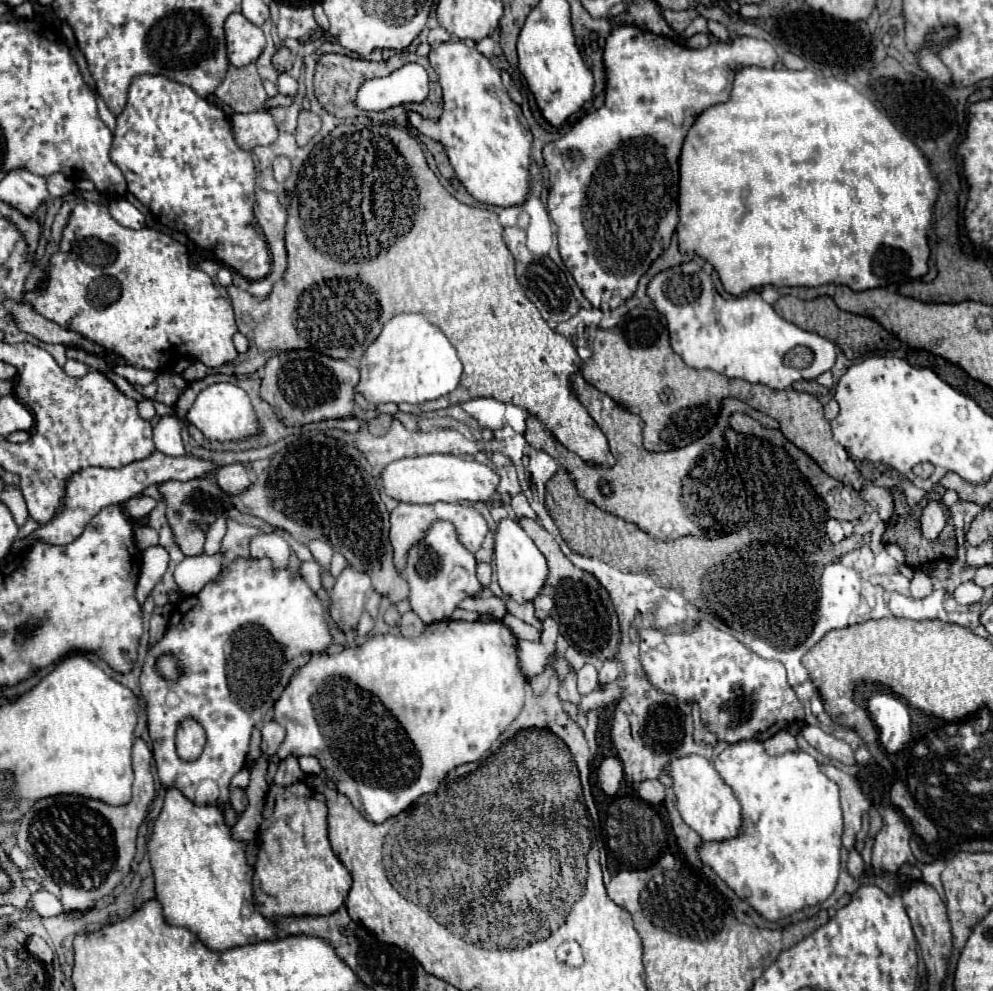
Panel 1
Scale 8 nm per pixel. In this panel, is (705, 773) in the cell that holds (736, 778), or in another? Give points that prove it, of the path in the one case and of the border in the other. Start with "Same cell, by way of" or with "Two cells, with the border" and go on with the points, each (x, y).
Two cells, with the border (703, 842), (721, 843), (722, 841), (734, 840), (740, 836), (743, 827), (742, 804), (734, 795), (732, 788), (720, 777), (712, 761)

